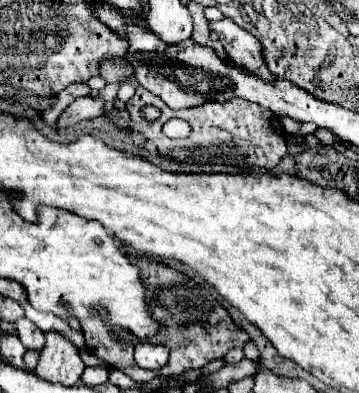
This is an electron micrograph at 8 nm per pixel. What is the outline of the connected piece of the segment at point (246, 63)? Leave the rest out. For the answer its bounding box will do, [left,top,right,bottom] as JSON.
[208,18,274,80]

